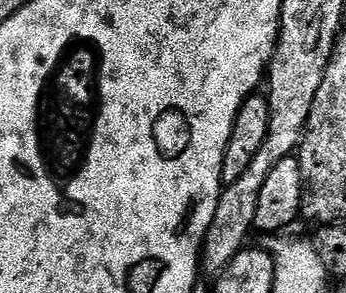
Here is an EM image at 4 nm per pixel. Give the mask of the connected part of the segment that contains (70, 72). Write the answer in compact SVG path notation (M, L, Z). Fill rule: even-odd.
M74 35L58 51L54 67L42 75L42 87L38 87L38 99L34 99L34 151L38 151L46 179L54 183L54 191L62 199L90 163L90 151L94 151L94 139L98 139L98 119L102 119L102 47L98 47L98 39Z

